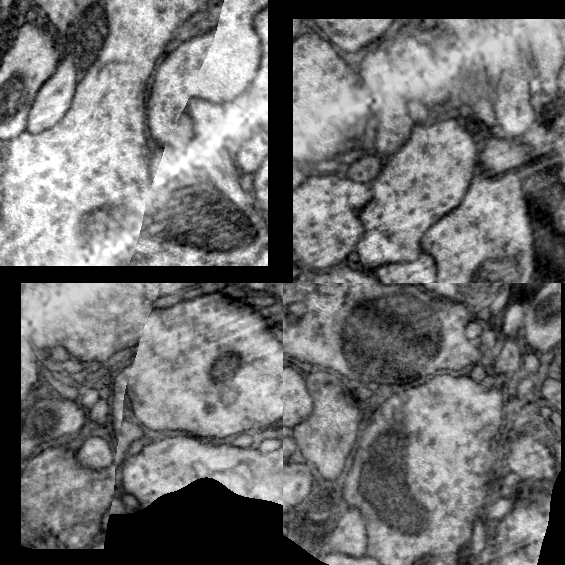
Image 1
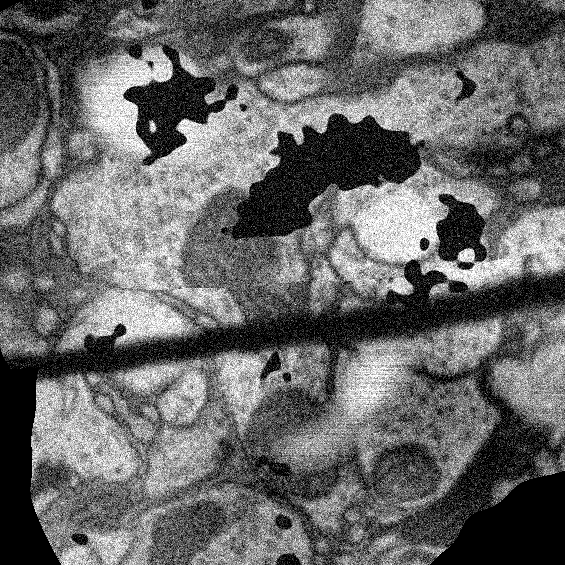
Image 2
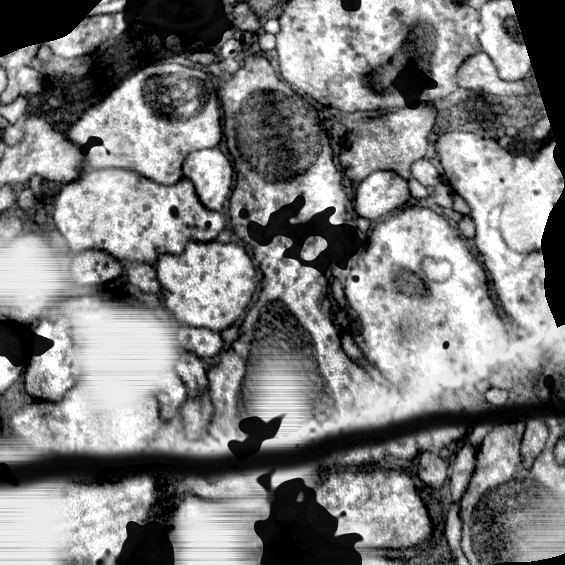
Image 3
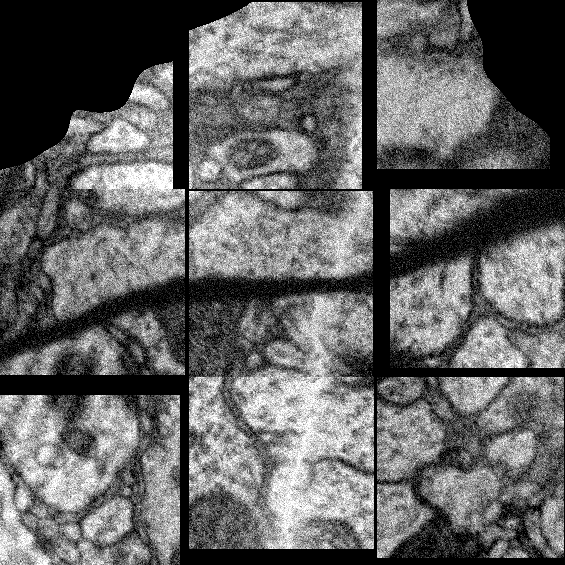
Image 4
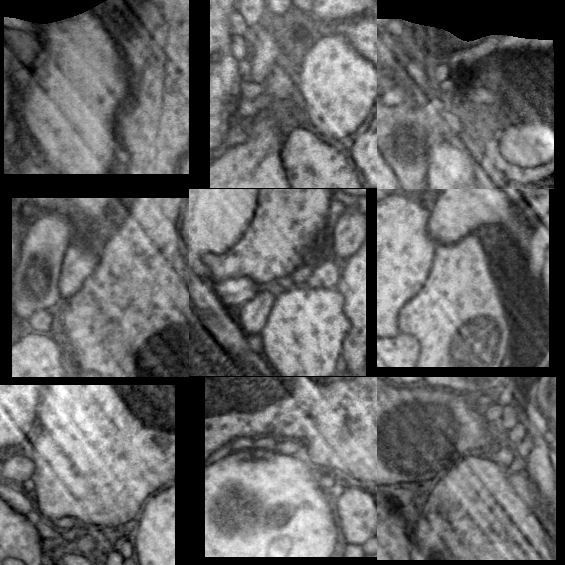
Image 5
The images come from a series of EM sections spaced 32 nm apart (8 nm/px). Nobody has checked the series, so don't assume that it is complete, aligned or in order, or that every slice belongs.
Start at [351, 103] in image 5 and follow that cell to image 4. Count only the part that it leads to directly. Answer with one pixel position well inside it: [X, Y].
[524, 267]

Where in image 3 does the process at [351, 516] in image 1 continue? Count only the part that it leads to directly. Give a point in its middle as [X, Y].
[479, 73]

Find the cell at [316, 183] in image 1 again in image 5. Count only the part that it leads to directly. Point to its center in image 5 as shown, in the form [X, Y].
[302, 339]

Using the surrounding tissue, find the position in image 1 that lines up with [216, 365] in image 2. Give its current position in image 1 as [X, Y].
[288, 353]

